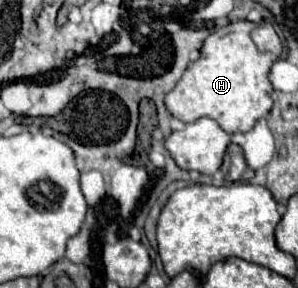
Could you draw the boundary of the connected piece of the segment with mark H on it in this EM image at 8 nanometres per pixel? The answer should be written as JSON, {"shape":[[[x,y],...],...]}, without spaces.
{"shape":[[[269,21],[229,23],[205,39],[201,57],[187,67],[175,89],[167,93],[165,107],[173,117],[185,123],[209,117],[215,119],[227,133],[245,133],[253,129],[253,125],[273,107],[269,71],[281,51],[281,39]]]}

